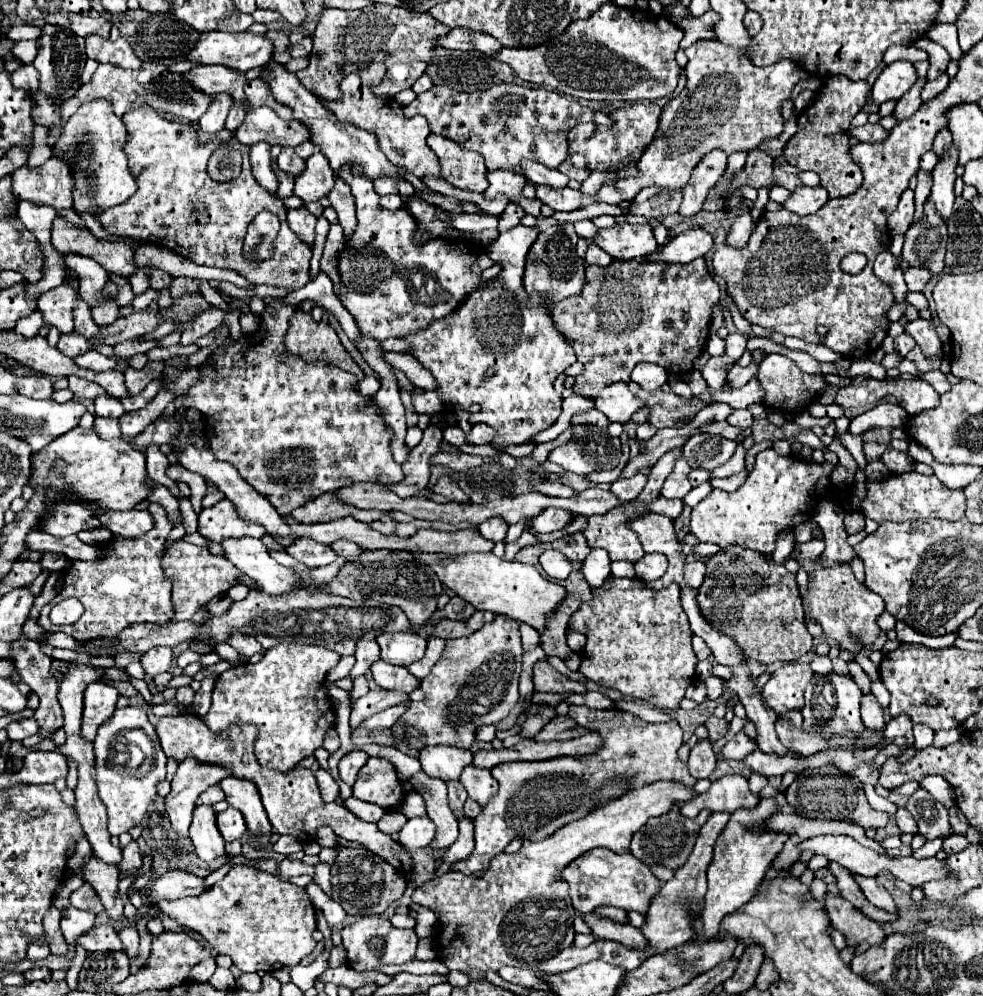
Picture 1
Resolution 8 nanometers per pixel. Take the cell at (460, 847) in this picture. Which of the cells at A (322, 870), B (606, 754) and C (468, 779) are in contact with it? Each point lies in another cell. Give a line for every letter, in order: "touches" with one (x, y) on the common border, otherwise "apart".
A: apart
B: touches (471, 850)
C: apart

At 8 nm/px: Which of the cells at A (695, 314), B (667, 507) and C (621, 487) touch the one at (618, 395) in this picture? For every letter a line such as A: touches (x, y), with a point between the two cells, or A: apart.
A: touches (608, 385)
B: apart
C: apart

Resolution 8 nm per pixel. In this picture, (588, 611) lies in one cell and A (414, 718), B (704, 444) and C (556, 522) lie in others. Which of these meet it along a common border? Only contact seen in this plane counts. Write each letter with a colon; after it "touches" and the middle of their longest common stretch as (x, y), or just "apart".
A: apart
B: apart
C: apart

